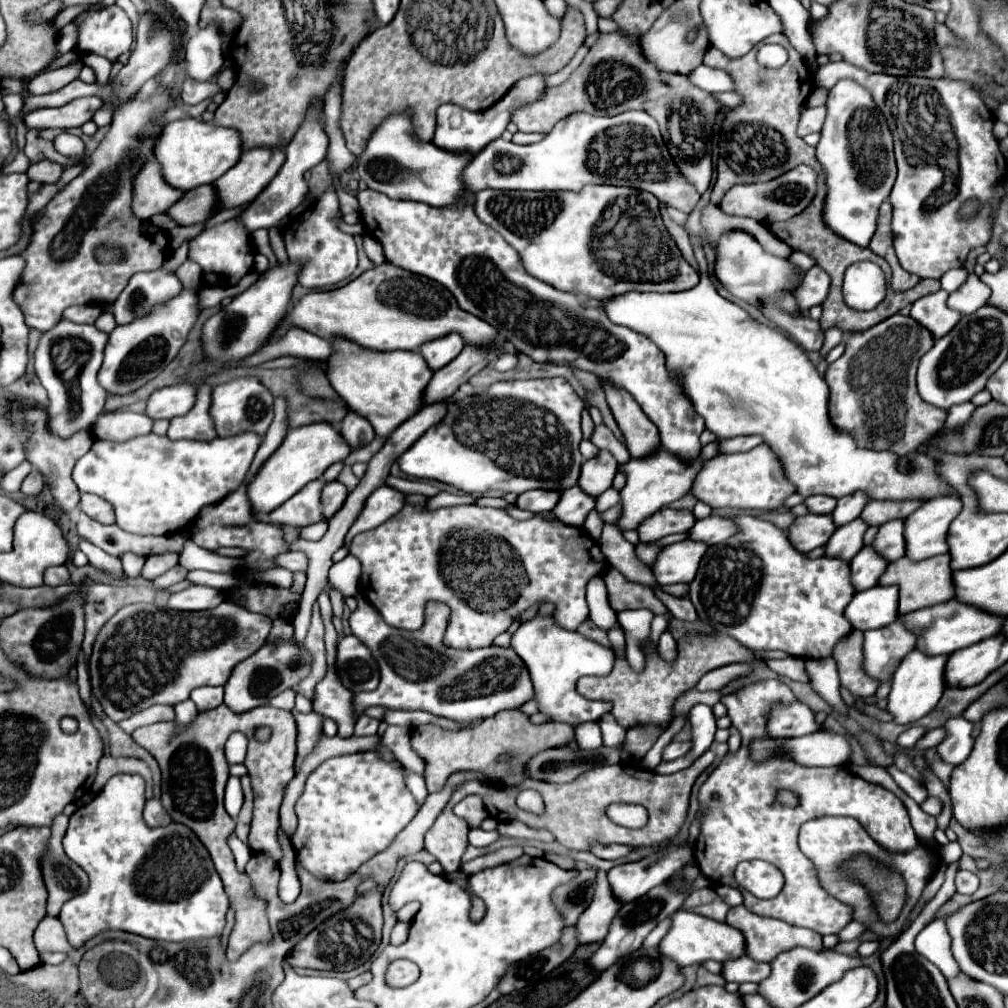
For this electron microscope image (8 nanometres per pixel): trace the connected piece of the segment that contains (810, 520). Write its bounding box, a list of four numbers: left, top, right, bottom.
[787,513,835,553]

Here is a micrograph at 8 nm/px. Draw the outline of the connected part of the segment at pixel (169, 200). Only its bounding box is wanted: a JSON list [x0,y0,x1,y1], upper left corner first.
[131,159,183,217]

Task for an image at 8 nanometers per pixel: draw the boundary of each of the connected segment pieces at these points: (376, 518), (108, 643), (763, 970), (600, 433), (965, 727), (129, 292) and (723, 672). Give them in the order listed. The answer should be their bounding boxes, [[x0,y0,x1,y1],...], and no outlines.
[[345,485,407,547],[91,601,271,721],[721,955,771,983],[591,425,631,465],[937,715,973,765],[111,269,181,325],[695,667,729,691]]

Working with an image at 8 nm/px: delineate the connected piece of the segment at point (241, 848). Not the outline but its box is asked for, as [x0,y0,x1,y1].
[229,835,249,873]

